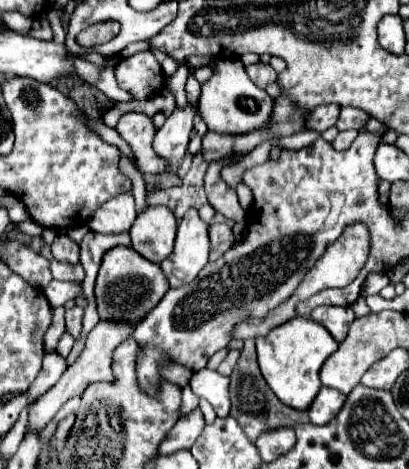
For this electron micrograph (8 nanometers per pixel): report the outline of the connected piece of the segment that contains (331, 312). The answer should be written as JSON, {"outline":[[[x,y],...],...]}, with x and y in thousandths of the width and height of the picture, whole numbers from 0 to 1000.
{"outline":[[[780,652],[760,665],[760,678],[780,691],[790,691],[804,712],[824,725],[824,729],[839,729],[844,716],[848,716],[848,704],[853,704],[853,691],[868,682],[868,665],[863,657],[834,657],[834,652]]]}

